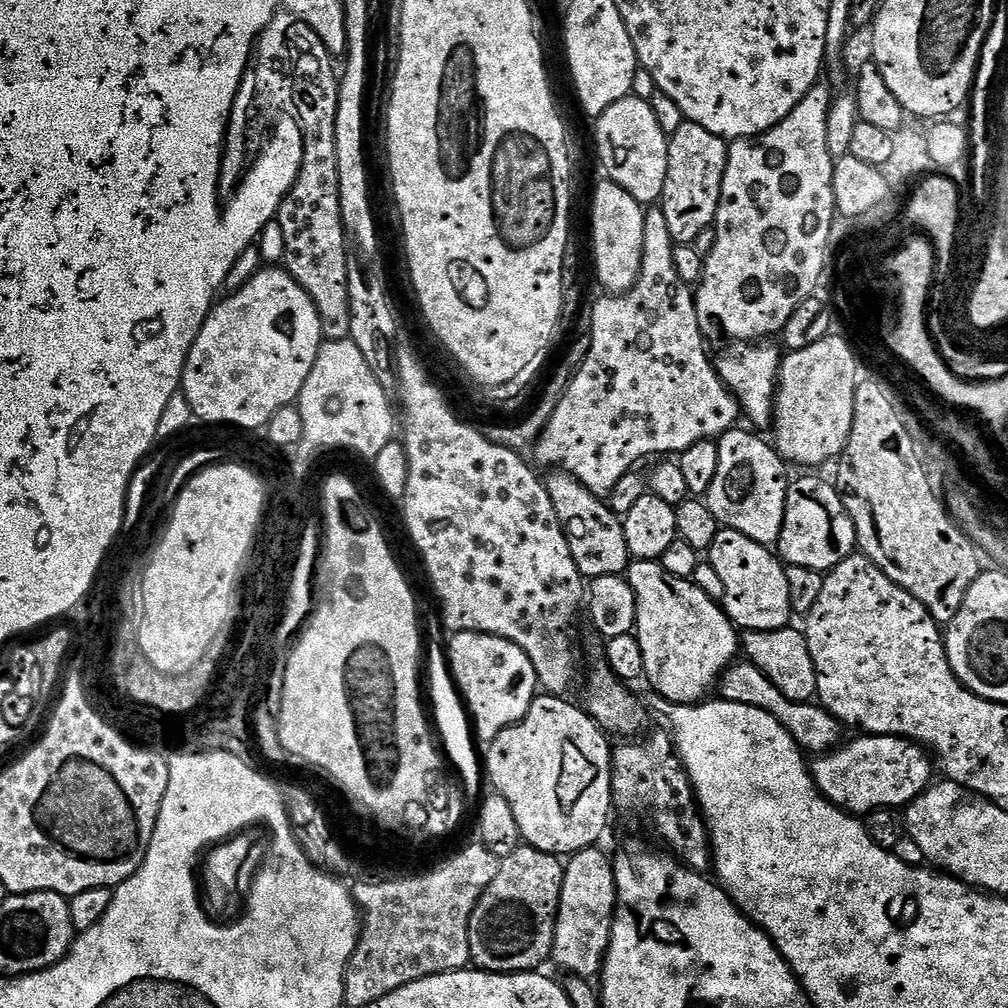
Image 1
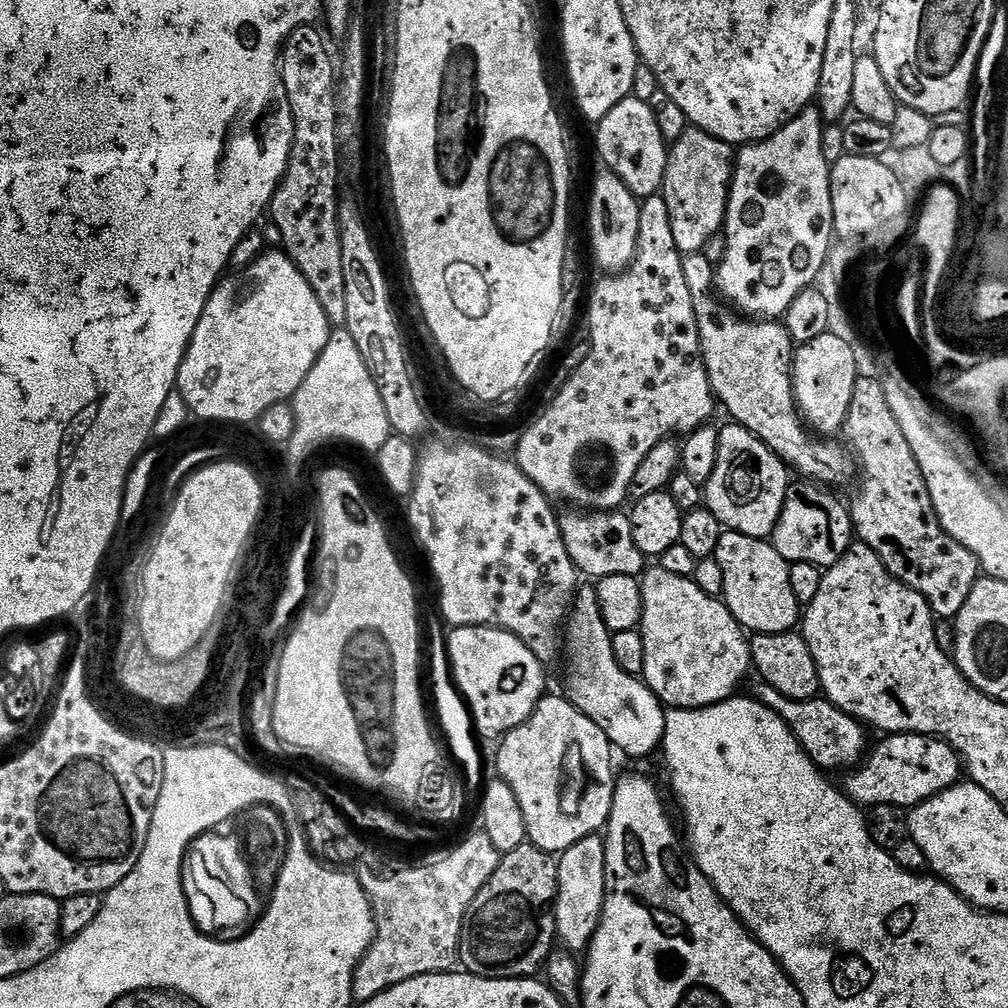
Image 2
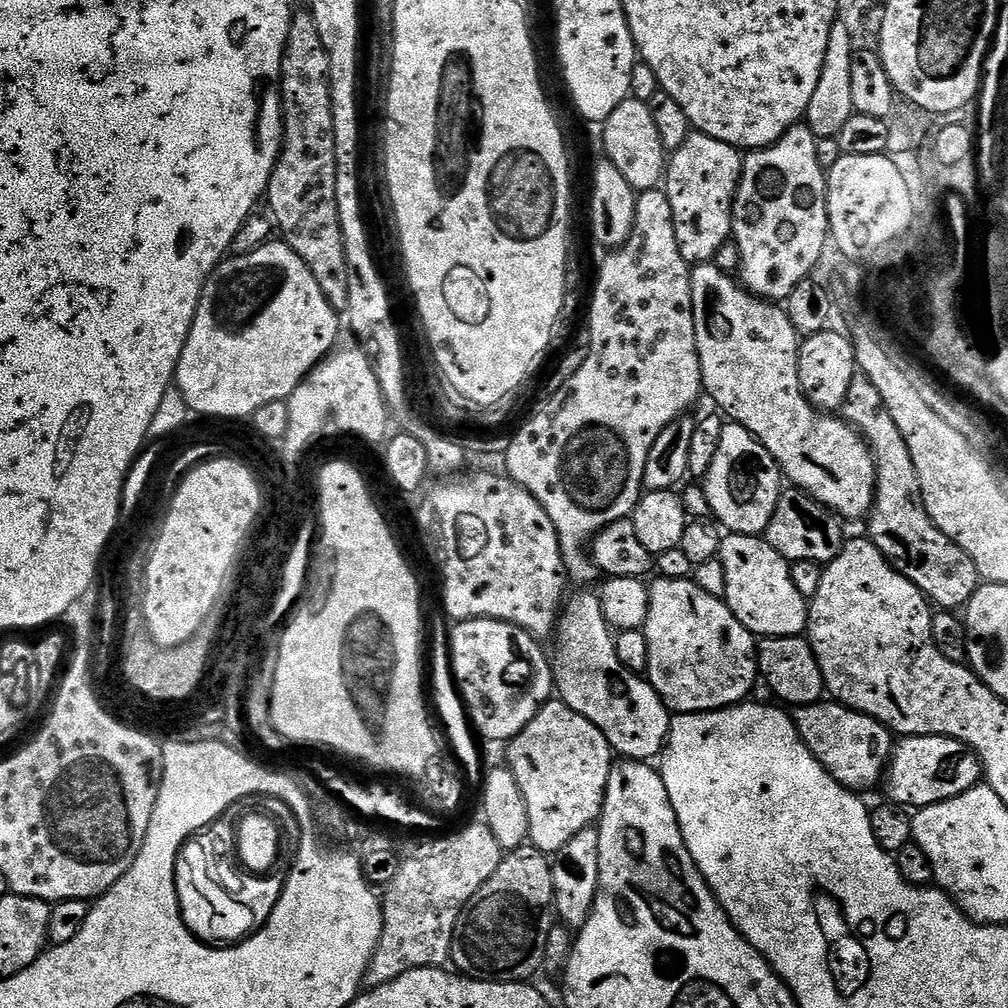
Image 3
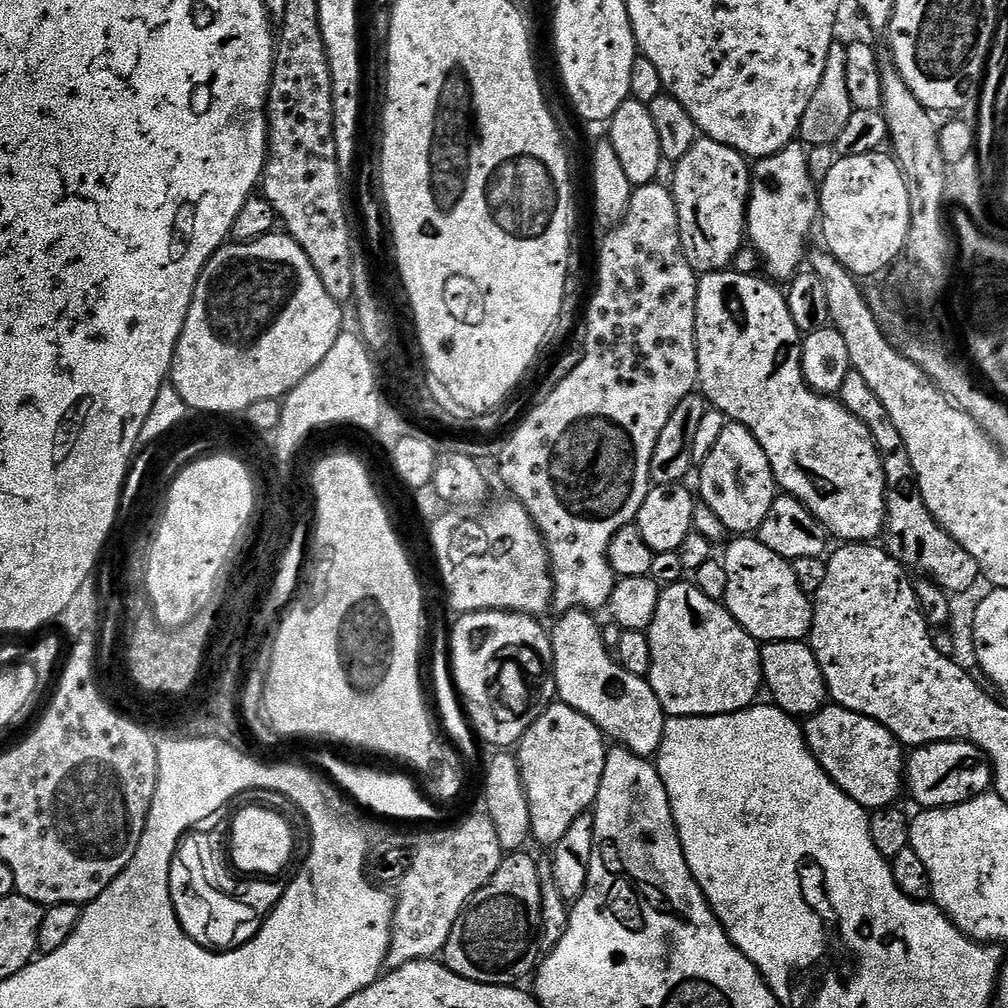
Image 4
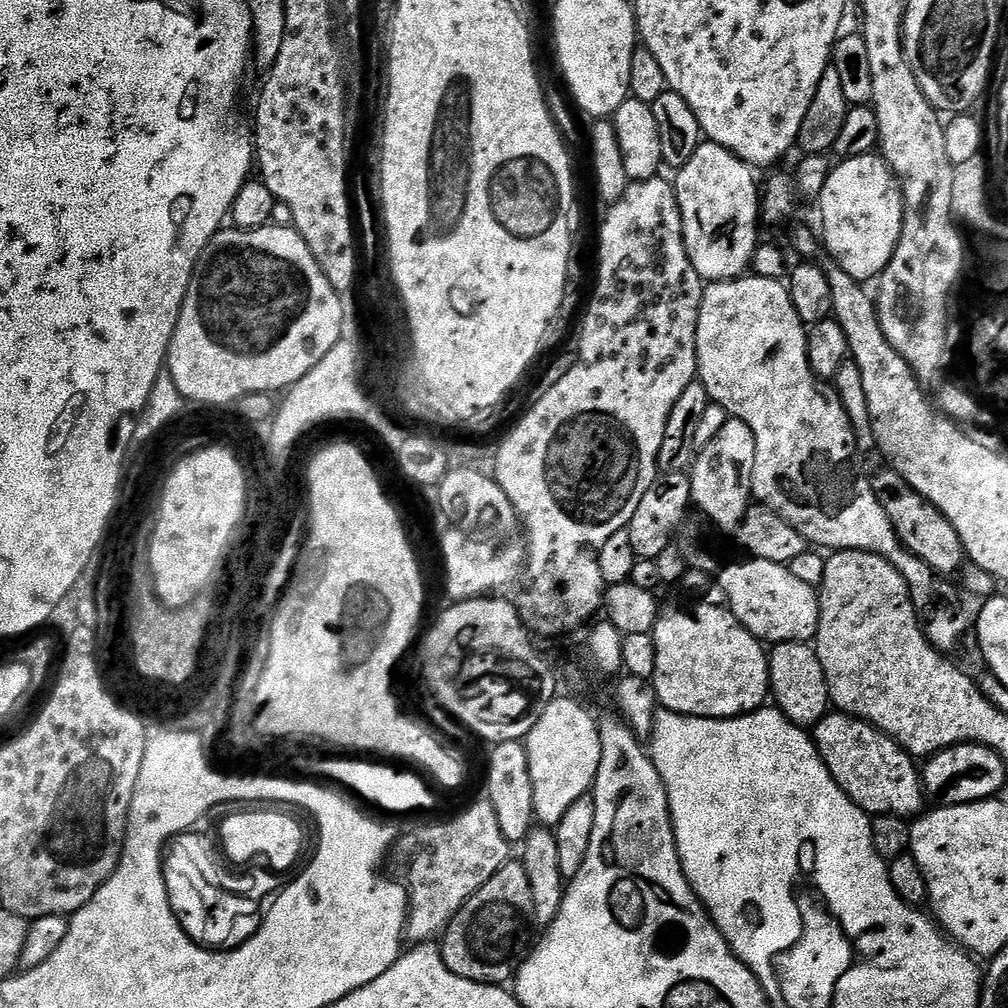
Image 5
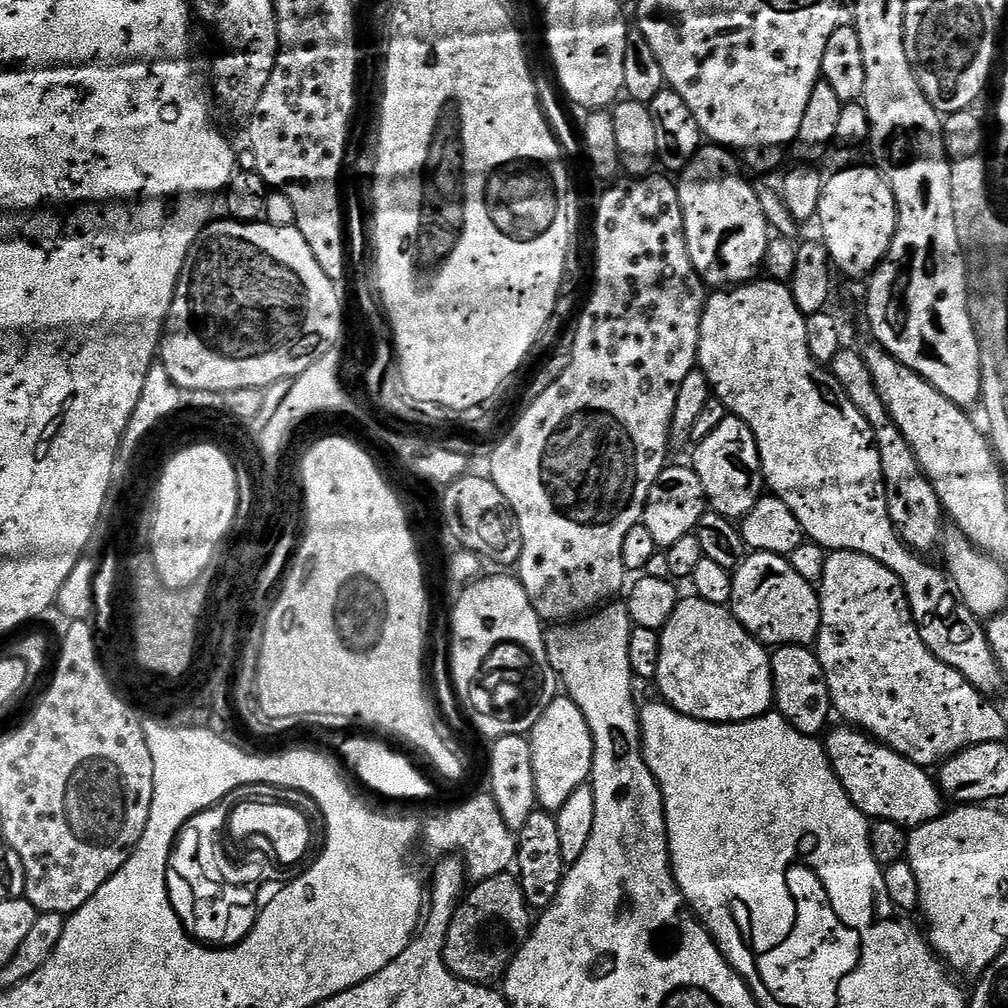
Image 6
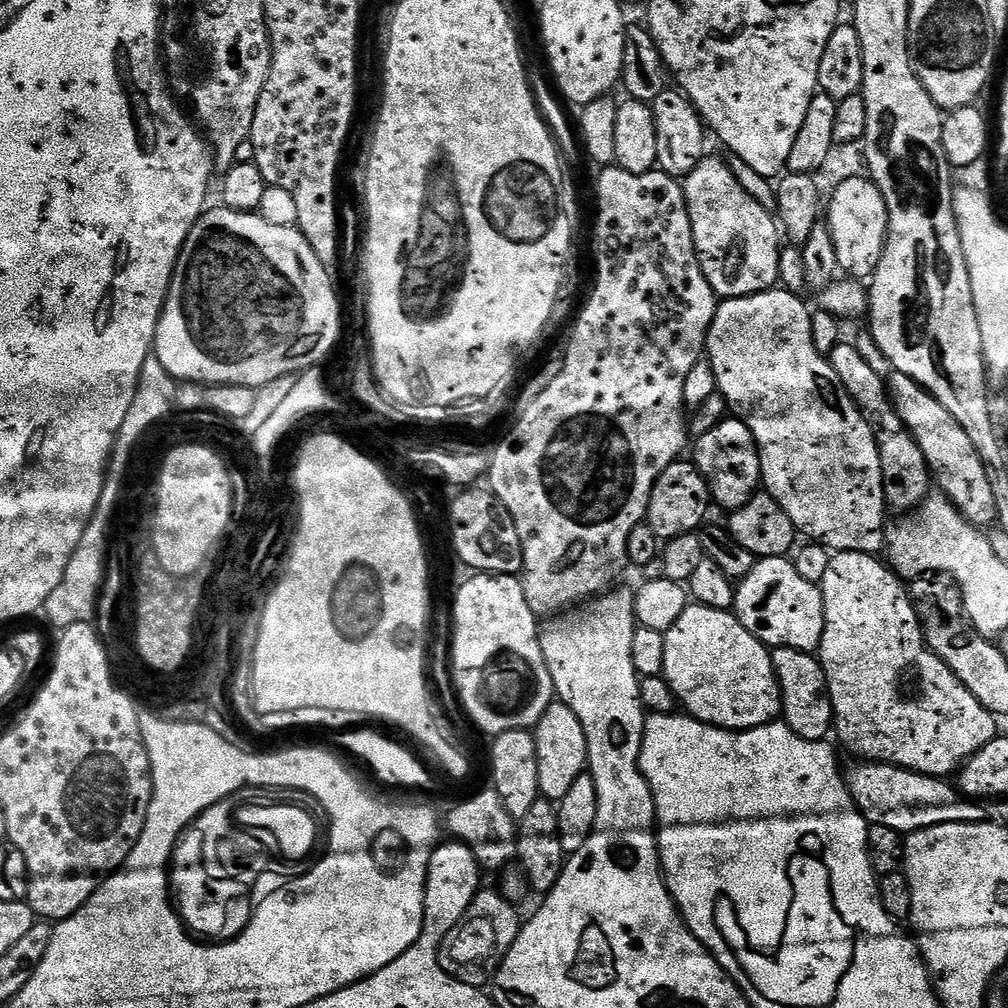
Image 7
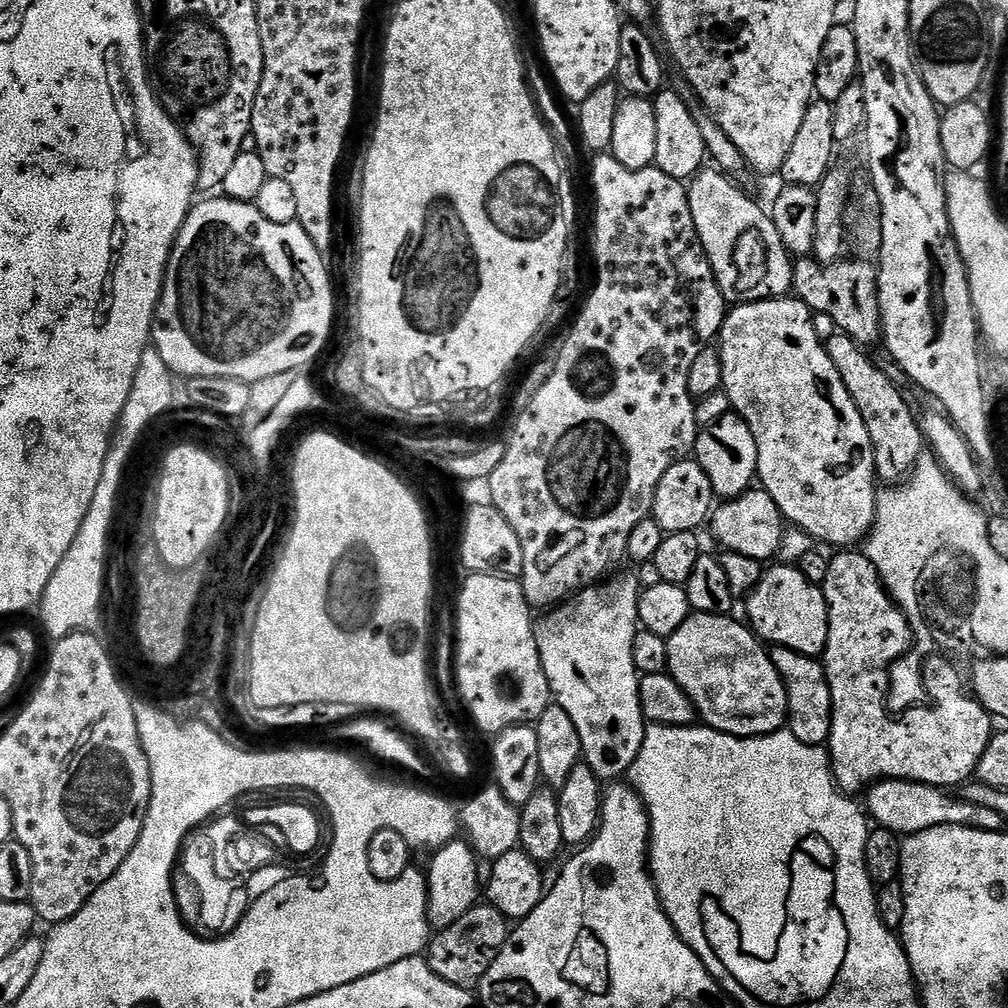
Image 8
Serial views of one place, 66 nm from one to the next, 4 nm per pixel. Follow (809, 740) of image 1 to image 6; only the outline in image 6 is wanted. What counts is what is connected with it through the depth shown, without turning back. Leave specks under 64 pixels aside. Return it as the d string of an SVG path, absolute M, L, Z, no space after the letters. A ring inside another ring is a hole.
M855 726L833 727L827 733L826 751L828 761L850 802L868 817L869 821L885 820L900 824L905 830L920 828L936 820L945 811L946 800L939 783L928 777L929 773L914 762L873 740L866 732ZM833 731L833 732L832 732ZM832 732L832 733L831 733ZM945 804L945 805L944 805Z

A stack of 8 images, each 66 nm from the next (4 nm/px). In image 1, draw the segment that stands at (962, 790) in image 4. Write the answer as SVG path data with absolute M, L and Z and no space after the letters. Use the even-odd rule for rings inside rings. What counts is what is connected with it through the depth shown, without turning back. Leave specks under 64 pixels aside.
M860 734L857 737L857 740L841 743L811 761L810 771L816 789L830 803L853 814L867 814L876 808L903 809L933 783L934 760L921 745L902 736Z

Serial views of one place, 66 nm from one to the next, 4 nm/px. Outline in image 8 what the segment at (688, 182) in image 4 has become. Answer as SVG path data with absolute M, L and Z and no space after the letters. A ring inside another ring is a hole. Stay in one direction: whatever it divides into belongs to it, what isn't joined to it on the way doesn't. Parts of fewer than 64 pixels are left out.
M712 166L697 172L687 185L694 226L698 230L704 253L707 254L710 266L714 270L714 278L722 290L725 301L732 306L787 297L793 291L793 257L789 256L786 246L782 246L782 238L778 238L778 230L774 230L771 215L765 209L763 212L739 187L743 188L733 177Z

